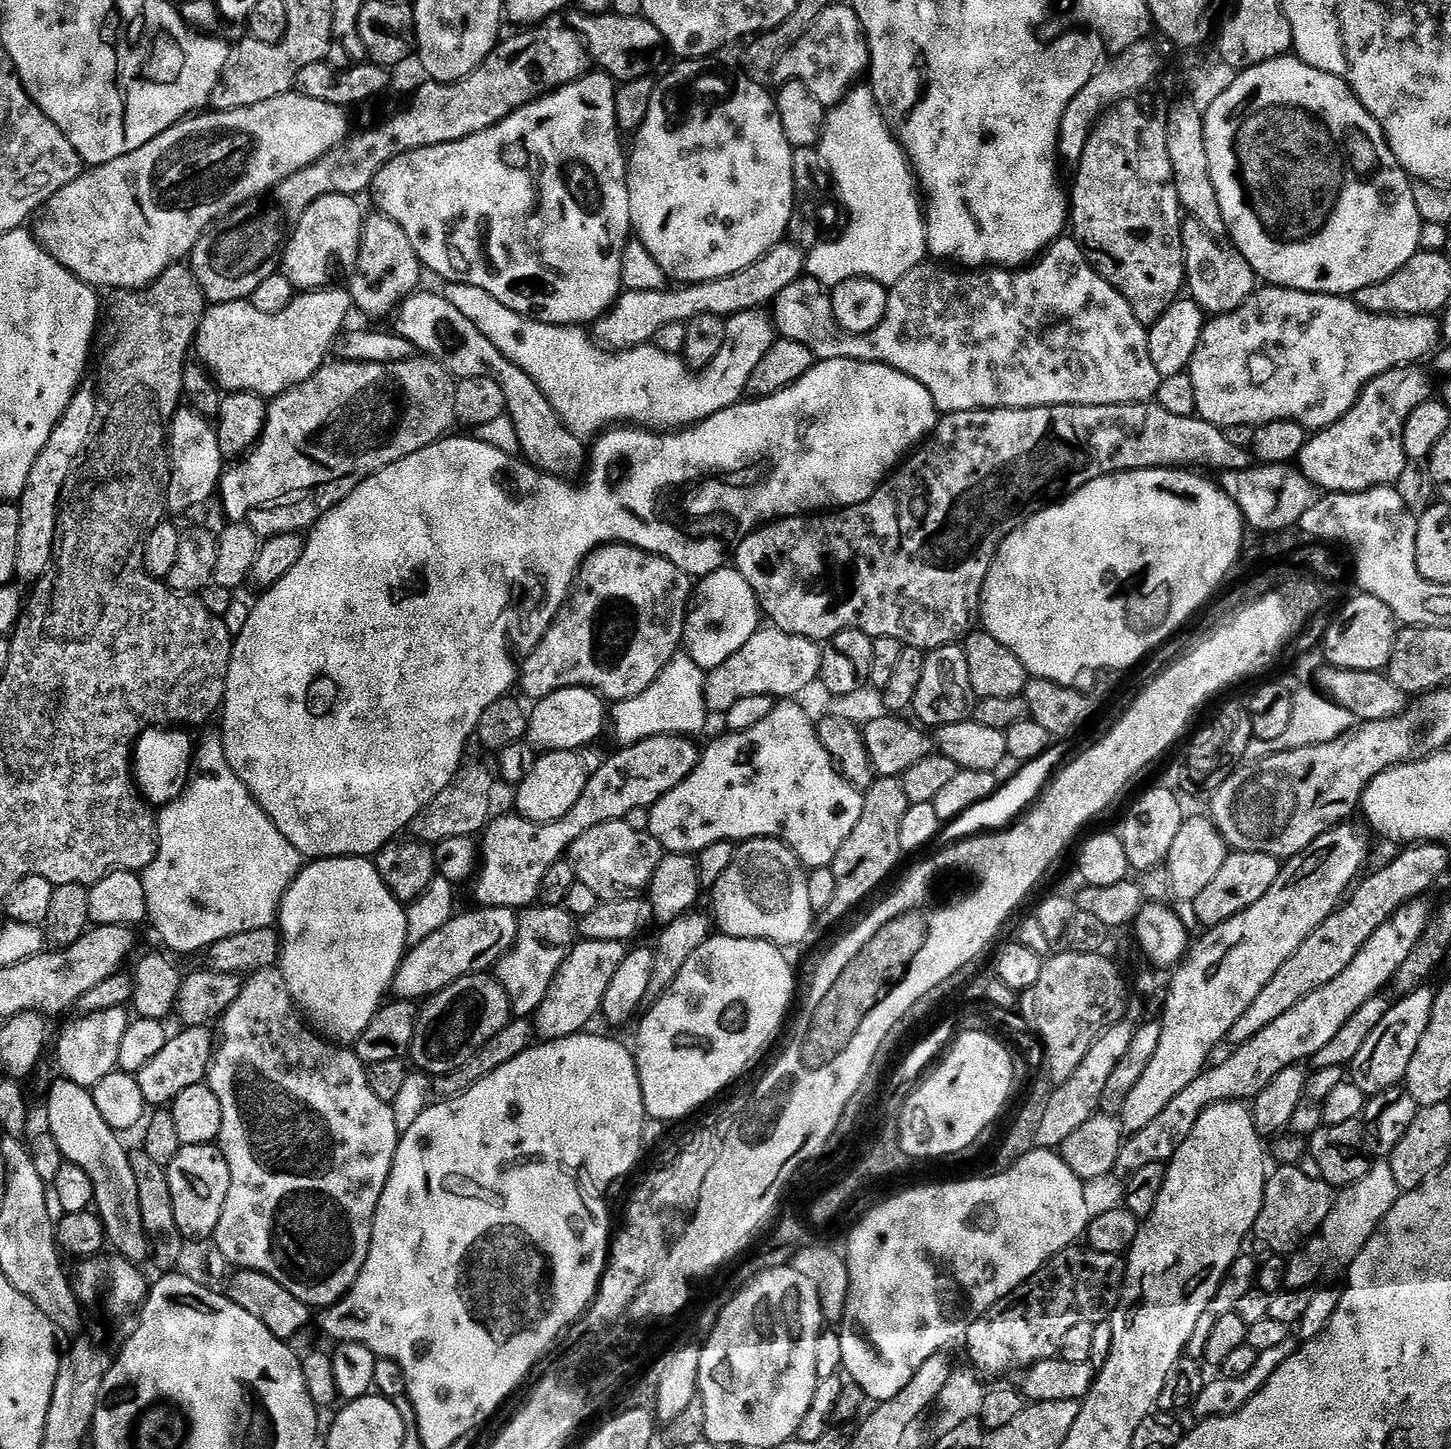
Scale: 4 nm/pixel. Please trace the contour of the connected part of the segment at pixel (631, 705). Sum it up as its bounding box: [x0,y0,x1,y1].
[610,654,710,746]

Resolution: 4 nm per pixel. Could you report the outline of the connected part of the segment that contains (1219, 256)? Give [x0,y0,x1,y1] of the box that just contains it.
[1180,218,1258,317]

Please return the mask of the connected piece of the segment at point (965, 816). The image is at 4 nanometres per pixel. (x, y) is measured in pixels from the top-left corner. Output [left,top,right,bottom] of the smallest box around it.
[940,743,1065,843]

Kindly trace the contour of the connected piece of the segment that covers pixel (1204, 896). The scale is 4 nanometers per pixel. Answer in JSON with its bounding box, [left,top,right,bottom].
[1190,851,1281,926]

